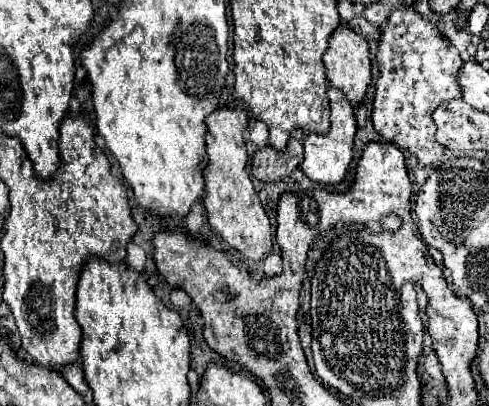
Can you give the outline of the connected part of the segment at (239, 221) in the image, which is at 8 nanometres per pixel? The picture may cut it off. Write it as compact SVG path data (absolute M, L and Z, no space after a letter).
M219 108L207 118L207 154L209 166L205 174L207 182L207 196L203 198L209 226L221 236L233 250L241 256L259 262L273 250L273 236L271 236L271 222L257 198L255 186L247 172L247 146L243 132L247 130L249 120L247 114L239 108Z

